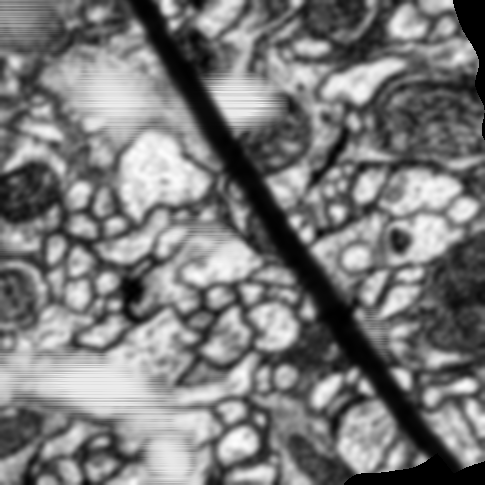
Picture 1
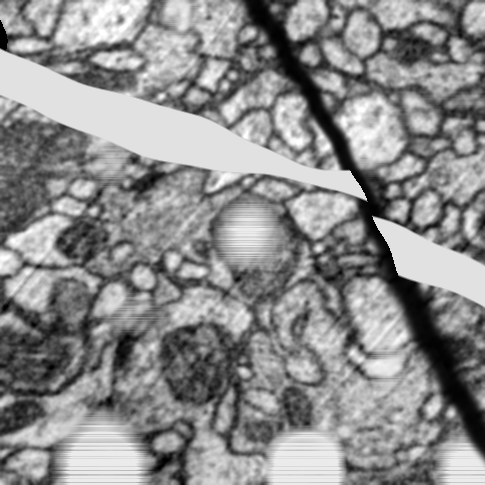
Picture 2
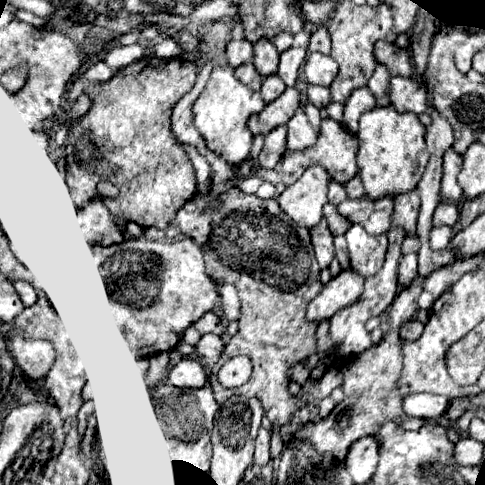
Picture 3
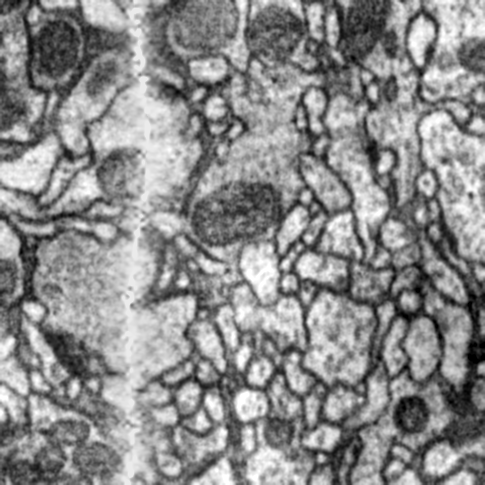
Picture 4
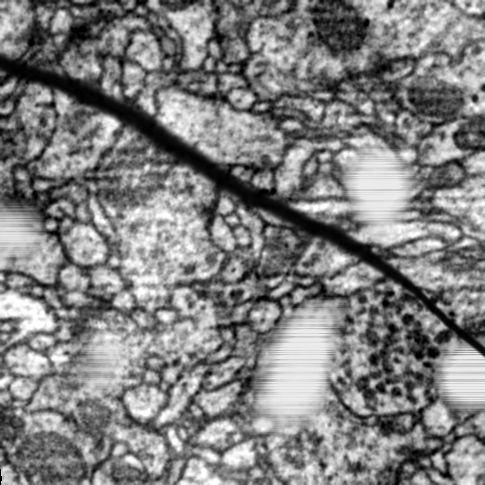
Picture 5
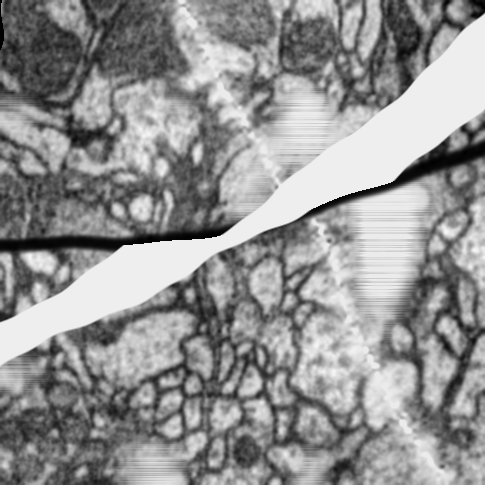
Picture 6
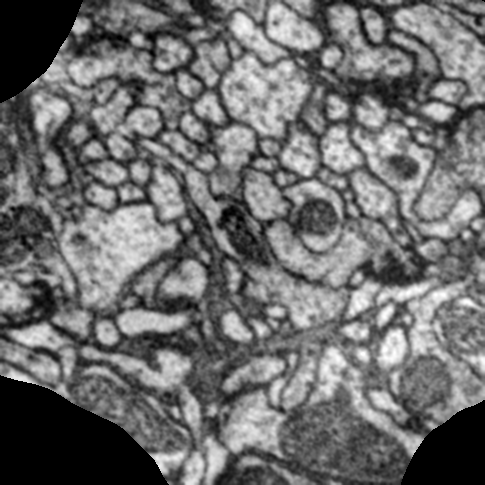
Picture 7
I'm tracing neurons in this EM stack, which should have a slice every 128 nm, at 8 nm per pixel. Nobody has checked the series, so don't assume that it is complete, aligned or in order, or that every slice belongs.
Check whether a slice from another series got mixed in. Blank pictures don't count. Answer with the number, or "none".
5

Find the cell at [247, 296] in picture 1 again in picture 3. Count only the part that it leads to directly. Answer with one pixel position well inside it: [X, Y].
[339, 224]

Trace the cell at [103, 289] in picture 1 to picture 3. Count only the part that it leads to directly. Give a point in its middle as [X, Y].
[320, 96]

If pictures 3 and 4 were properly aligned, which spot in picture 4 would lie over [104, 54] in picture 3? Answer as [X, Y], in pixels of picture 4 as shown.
[35, 375]

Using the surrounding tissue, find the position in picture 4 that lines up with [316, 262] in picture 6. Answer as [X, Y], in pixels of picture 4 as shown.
[300, 232]

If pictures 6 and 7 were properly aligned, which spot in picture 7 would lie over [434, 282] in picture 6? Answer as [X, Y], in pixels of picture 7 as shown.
[385, 75]

